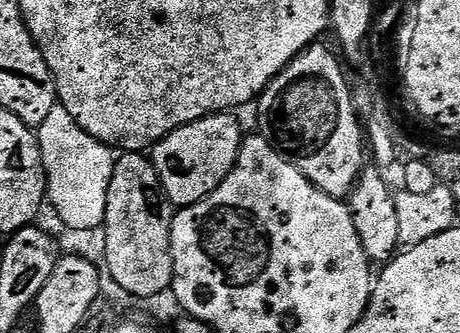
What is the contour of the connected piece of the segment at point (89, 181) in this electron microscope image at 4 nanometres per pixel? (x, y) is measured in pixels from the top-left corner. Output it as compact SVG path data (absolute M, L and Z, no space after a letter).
M59 102L51 110L51 114L43 118L43 122L35 130L35 135L45 167L47 200L50 205L53 203L58 218L73 232L89 232L92 228L100 229L105 223L107 190L111 186L111 174L115 163L114 149L108 144L91 138L91 134L87 134L87 130L83 130L83 126L79 126L79 122L75 122L75 118L71 118L71 114L67 114L67 110Z

